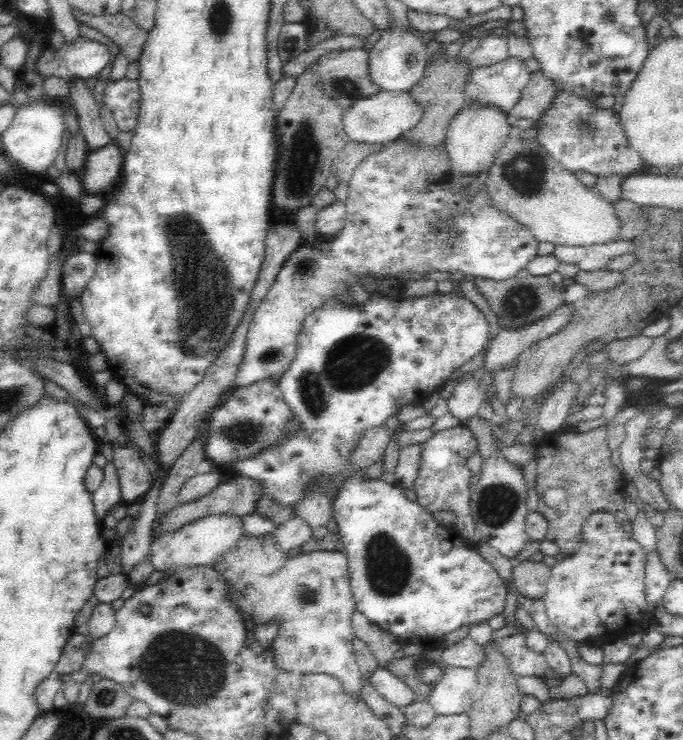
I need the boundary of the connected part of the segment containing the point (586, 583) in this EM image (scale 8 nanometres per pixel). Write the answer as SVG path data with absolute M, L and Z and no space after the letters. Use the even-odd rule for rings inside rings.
M604 511L590 514L588 519L585 519L585 522L583 523L582 542L580 542L580 548L578 548L574 554L570 554L569 557L562 562L556 562L556 564L554 564L554 568L551 568L551 575L545 588L545 594L542 598L550 620L556 625L556 628L562 632L562 634L564 634L564 636L568 636L568 638L571 638L572 640L578 640L579 642L597 640L599 644L611 643L612 641L616 641L618 639L627 638L633 632L638 632L641 630L641 628L652 623L653 610L655 609L651 608L651 606L648 606L643 597L643 574L645 573L645 562L646 556L643 553L643 550L638 546L638 543L633 539L633 537L630 537L624 532L622 529L622 524L618 522L614 516L612 516L612 514L608 514Z

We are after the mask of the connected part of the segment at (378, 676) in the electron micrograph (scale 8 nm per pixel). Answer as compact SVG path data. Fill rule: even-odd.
M376 667L368 675L368 684L381 698L398 708L412 704L416 697L405 683L402 683L392 671Z

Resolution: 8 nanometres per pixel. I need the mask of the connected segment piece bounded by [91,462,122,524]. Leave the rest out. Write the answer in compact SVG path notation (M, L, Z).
M113 463L103 468L104 478L100 487L91 493L95 521L102 524L116 504L121 504L120 482Z

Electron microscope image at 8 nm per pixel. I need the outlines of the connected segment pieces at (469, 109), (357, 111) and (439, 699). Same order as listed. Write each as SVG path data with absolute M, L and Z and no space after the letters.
M467 103L455 112L446 131L442 143L448 149L448 157L452 159L452 170L463 172L463 175L476 174L488 170L496 160L496 154L508 144L512 130L512 121L506 111L492 103L476 105Z
M382 90L368 98L360 98L348 110L344 110L342 123L352 142L385 145L387 142L402 137L404 132L412 130L412 127L416 126L423 116L424 108L420 107L418 101L409 92Z
M447 666L426 700L436 715L467 713L479 697L479 688L475 669Z

